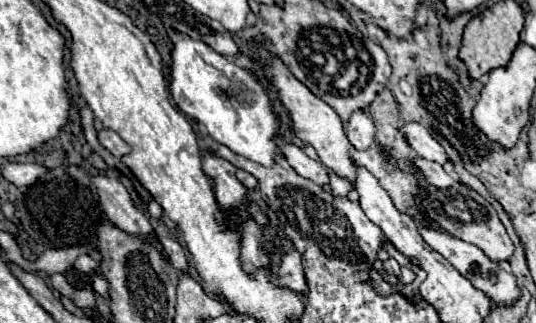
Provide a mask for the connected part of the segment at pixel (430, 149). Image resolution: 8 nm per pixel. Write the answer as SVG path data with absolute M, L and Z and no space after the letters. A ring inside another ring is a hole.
M415 122L401 124L399 130L405 136L407 144L417 152L417 156L431 160L431 162L439 162L439 164L445 164L449 160L441 144L429 134L429 130L421 128L421 124L415 124Z

